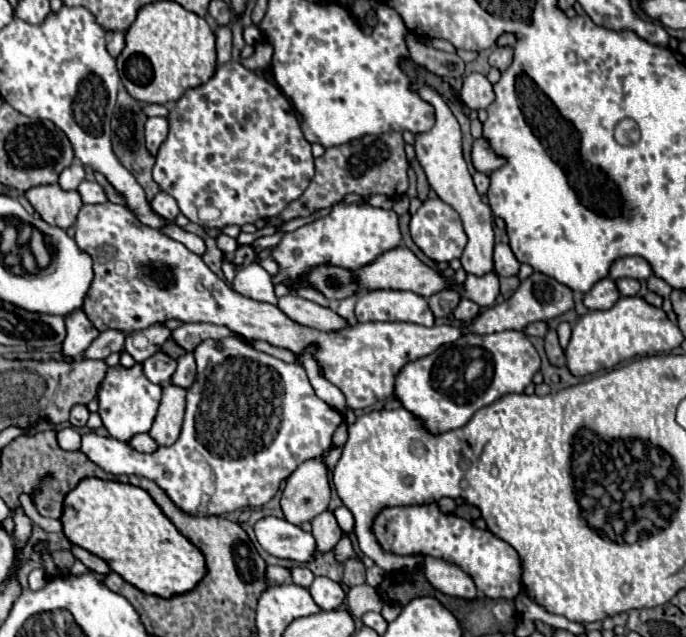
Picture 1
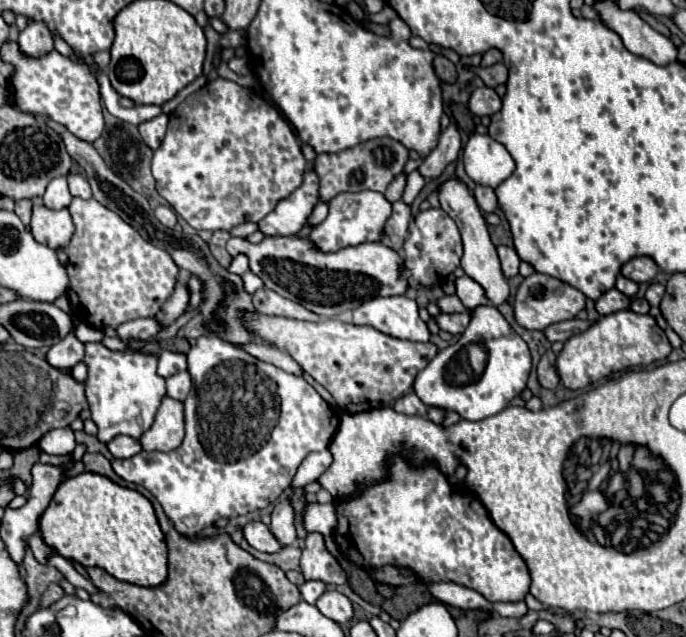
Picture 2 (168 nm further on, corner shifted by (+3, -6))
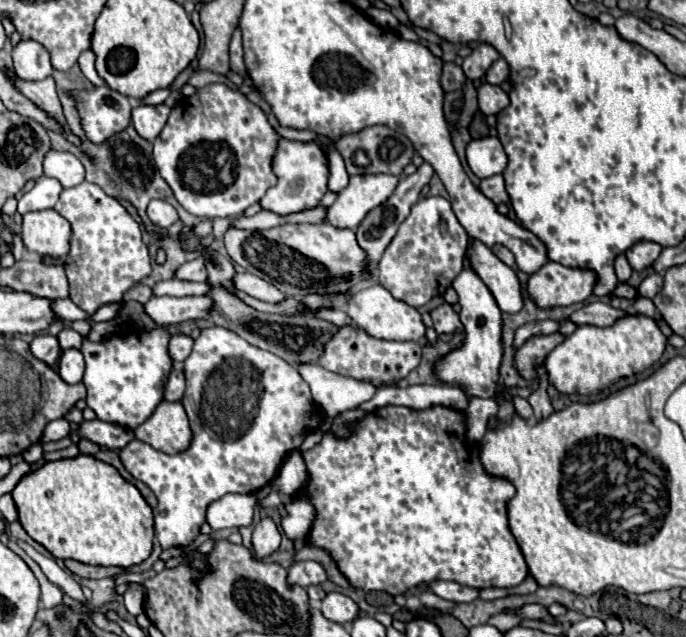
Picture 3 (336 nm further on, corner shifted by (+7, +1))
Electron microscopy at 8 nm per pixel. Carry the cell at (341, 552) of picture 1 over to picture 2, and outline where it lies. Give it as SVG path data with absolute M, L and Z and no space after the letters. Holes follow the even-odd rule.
M306 581L302 587L300 587L300 593L302 593L302 599L306 603L316 603L316 599L326 591L326 585L322 581Z

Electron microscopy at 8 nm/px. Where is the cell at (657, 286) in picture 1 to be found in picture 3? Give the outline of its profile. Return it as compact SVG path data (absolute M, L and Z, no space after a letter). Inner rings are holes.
M654 272L654 274L650 274L650 276L646 276L642 280L642 284L638 288L638 294L640 296L646 296L646 298L654 298L660 288L662 288L662 276Z

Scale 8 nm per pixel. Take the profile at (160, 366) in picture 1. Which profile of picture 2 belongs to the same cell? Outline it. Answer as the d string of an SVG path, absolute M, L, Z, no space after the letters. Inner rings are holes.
M162 351L160 361L158 361L158 373L162 377L170 377L178 371L186 369L186 355L176 353L176 351Z

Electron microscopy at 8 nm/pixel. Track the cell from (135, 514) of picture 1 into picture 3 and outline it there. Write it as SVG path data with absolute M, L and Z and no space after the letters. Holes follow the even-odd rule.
M76 456L70 460L46 462L42 468L26 474L12 492L12 498L18 506L22 528L54 558L72 558L84 564L98 566L120 566L130 568L142 564L152 554L154 540L154 518L152 508L138 492L134 484L124 480L118 470L94 456Z

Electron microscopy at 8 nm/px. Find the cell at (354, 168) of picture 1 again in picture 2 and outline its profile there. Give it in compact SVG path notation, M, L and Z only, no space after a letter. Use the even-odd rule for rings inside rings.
M378 137L338 153L322 153L314 161L314 169L320 175L320 199L330 201L342 191L360 191L360 189L372 189L384 193L388 183L398 173L402 173L406 161L408 161L408 149L402 143L388 137Z

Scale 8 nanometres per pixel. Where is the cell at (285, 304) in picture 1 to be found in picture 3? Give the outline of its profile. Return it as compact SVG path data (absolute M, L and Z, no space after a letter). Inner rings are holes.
M238 272L234 286L262 302L282 302L284 300L284 294L276 286L268 284L266 280L258 278L258 276L252 276L250 272Z

